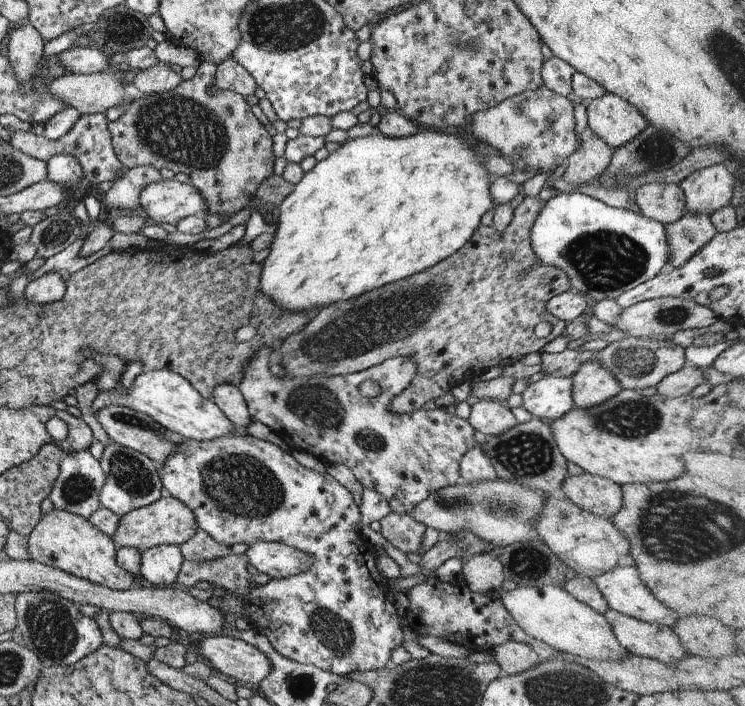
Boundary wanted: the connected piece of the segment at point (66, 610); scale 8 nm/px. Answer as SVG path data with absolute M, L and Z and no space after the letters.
M50 592L19 593L15 600L16 630L22 633L24 645L43 664L43 668L72 666L103 645L102 631L92 617L80 615L72 601Z

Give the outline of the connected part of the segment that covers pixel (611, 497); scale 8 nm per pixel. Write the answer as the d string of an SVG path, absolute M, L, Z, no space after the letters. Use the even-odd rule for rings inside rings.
M583 473L568 476L563 480L561 489L574 504L583 511L612 520L620 512L623 503L621 485L609 478Z

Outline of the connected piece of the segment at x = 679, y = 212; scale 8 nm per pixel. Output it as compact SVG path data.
M646 183L636 188L632 197L642 215L663 225L676 222L688 212L680 184Z

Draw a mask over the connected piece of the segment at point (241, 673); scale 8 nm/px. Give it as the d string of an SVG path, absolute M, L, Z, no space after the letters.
M228 635L204 637L196 646L199 659L213 671L228 680L259 684L269 675L271 664L260 649L241 639Z

